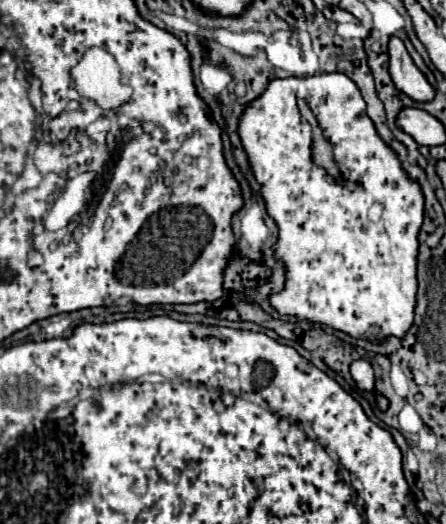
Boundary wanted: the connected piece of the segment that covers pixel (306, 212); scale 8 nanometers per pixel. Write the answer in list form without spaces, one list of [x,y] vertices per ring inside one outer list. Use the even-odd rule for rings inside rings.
[[[320,73],[320,75],[314,75],[314,77],[288,77],[288,79],[274,79],[268,89],[264,91],[262,97],[258,97],[254,103],[248,105],[242,121],[240,121],[240,127],[238,127],[238,133],[240,133],[240,141],[242,141],[242,147],[250,159],[250,167],[252,167],[252,173],[256,175],[258,183],[262,185],[262,195],[266,199],[266,209],[268,209],[268,215],[276,221],[278,225],[278,243],[276,243],[276,257],[284,263],[286,267],[286,285],[284,289],[274,295],[270,299],[270,303],[280,311],[280,313],[286,313],[286,315],[296,315],[304,321],[314,321],[314,323],[324,323],[328,327],[334,327],[334,329],[340,329],[352,337],[364,337],[364,339],[370,339],[370,341],[384,341],[388,335],[396,335],[396,337],[404,337],[404,333],[408,331],[408,327],[412,325],[412,311],[414,311],[414,305],[416,305],[416,269],[414,269],[414,261],[416,261],[416,255],[418,255],[418,231],[420,231],[420,225],[422,225],[422,219],[424,219],[424,195],[420,191],[420,187],[408,179],[408,175],[404,173],[404,169],[400,167],[400,161],[396,157],[396,153],[386,147],[386,143],[378,137],[378,133],[374,131],[374,123],[370,121],[370,117],[366,115],[366,103],[362,99],[362,93],[360,89],[356,87],[356,83],[344,75],[344,73]],[[302,97],[308,101],[308,107],[312,109],[320,129],[324,131],[324,135],[328,137],[328,141],[332,143],[334,147],[334,161],[340,169],[340,175],[352,183],[358,183],[362,189],[346,189],[344,185],[336,183],[336,179],[332,177],[326,177],[326,173],[316,167],[312,161],[310,161],[310,129],[308,129],[308,123],[306,119],[302,119],[300,111],[298,111],[298,105],[296,105],[296,99]],[[372,205],[380,205],[382,207],[382,215],[378,221],[370,221],[368,213],[370,213],[370,207]]]

